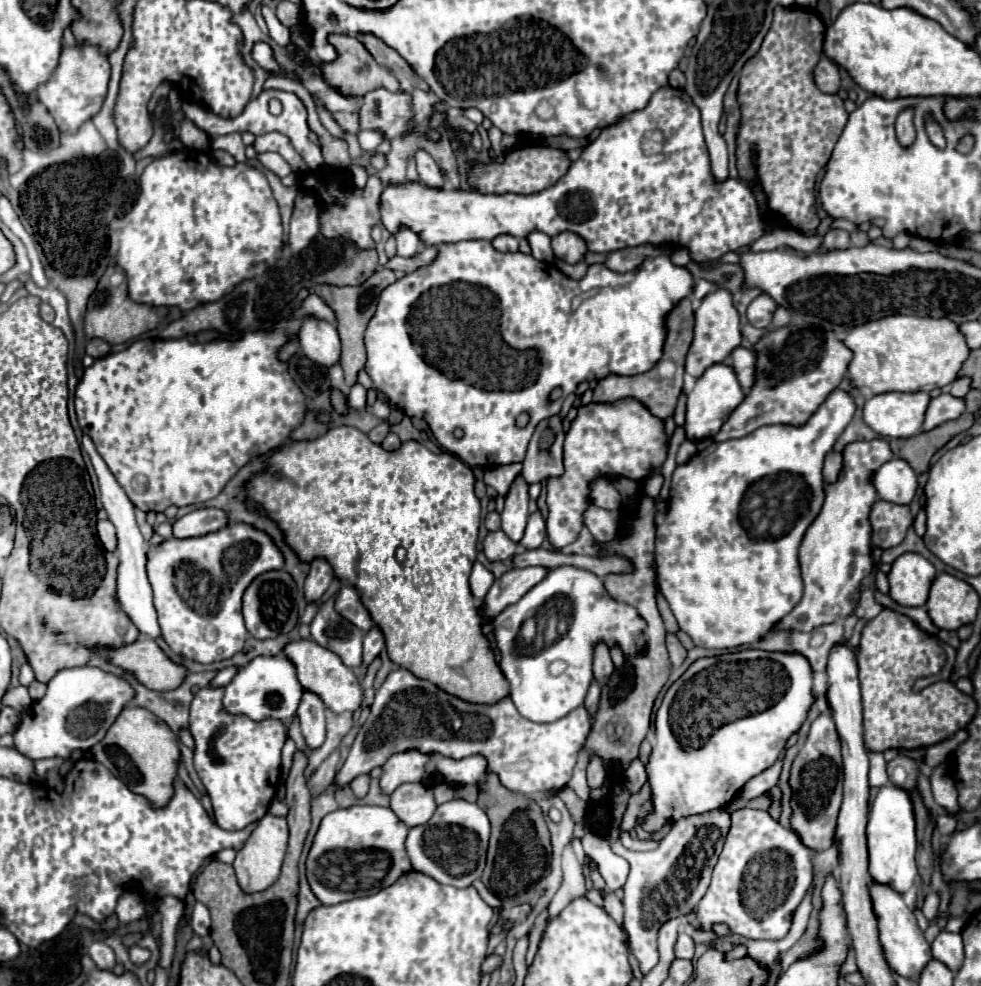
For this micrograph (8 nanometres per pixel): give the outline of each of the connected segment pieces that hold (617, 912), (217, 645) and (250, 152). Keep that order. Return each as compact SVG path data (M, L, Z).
M606 892L603 903L604 909L607 911L607 913L620 927L623 927L624 911L621 900L614 894L614 892Z
M228 524L214 534L206 534L202 538L170 538L158 546L148 548L146 572L150 586L154 590L154 606L158 612L158 624L162 628L162 638L172 648L174 654L184 656L188 660L210 664L232 658L244 646L248 636L244 618L242 618L242 594L246 586L266 570L278 570L284 566L284 558L272 540L248 526L248 524Z
M248 146L246 148L246 156L248 159L256 158L256 160L260 160L260 164L266 168L266 170L272 170L276 176L288 176L290 172L292 172L292 168L288 166L288 162L280 156L280 154L276 154L276 152L256 152L254 150L254 146Z

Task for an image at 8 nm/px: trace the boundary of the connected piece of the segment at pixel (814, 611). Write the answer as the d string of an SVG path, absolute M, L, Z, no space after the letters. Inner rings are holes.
M876 438L870 442L854 442L844 448L844 468L834 484L826 486L826 500L822 512L806 530L800 544L800 570L804 594L794 610L774 624L772 632L796 630L810 632L822 624L832 624L846 618L858 604L860 582L872 572L872 546L870 546L870 502L876 500L876 490L870 484L870 472L878 470L894 454L886 440Z

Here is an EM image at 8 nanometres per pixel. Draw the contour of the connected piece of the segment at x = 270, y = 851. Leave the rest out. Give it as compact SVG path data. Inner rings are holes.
M266 814L258 822L256 830L250 834L246 844L242 846L242 850L238 850L236 860L234 860L234 870L236 870L236 876L238 876L242 890L260 892L260 890L266 890L268 886L272 886L276 882L284 854L286 854L286 842L288 842L286 818L276 818L272 814Z

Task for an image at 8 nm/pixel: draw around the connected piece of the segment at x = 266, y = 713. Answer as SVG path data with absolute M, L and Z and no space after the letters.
M282 654L278 656L258 656L250 660L246 666L242 666L236 676L230 680L230 684L224 688L224 710L234 716L248 716L254 722L262 722L268 718L276 720L288 720L296 714L300 698L304 694L304 688L300 686L296 678L296 668L294 664L284 658Z

